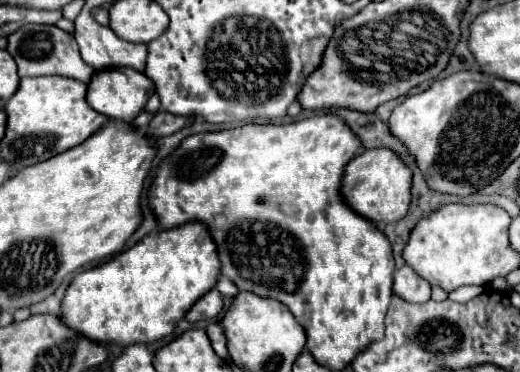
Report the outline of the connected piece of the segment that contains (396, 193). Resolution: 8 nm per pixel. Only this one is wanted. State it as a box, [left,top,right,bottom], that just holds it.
[340,149,410,223]

